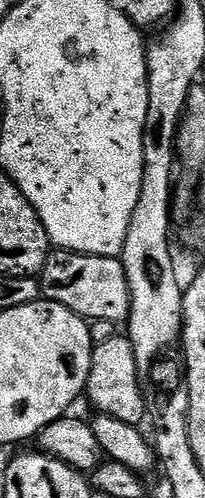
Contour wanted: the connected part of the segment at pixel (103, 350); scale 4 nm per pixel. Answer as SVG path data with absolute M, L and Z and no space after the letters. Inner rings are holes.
M116 334L107 339L102 344L96 345L91 358L91 374L89 381L84 390L84 395L89 396L91 403L97 407L96 411L103 416L111 418L119 418L119 422L127 422L128 424L140 425L141 419L147 416L147 396L143 391L143 380L141 384L142 369L137 367L137 359L135 358L135 350L131 346L128 335Z

